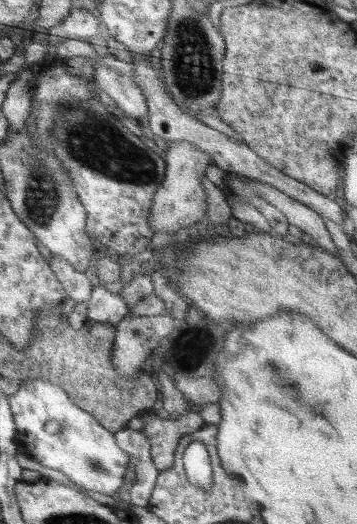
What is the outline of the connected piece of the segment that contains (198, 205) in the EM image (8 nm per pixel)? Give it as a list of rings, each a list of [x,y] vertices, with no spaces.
[[[170,142],[164,160],[166,163],[165,177],[153,195],[153,204],[148,216],[148,223],[152,228],[153,236],[156,233],[173,234],[189,224],[200,224],[208,209],[208,196],[203,184],[201,184],[201,179],[205,176],[207,167],[212,165],[210,154],[205,154],[199,148],[191,146],[191,142]]]

